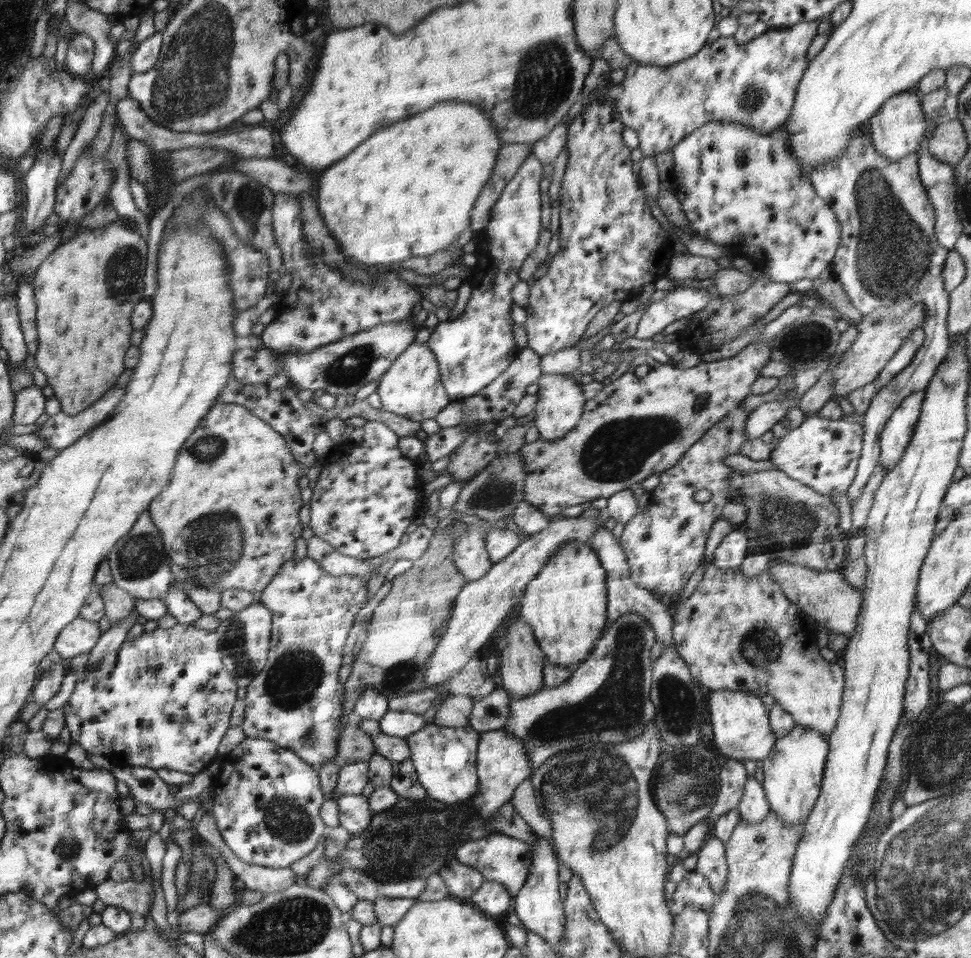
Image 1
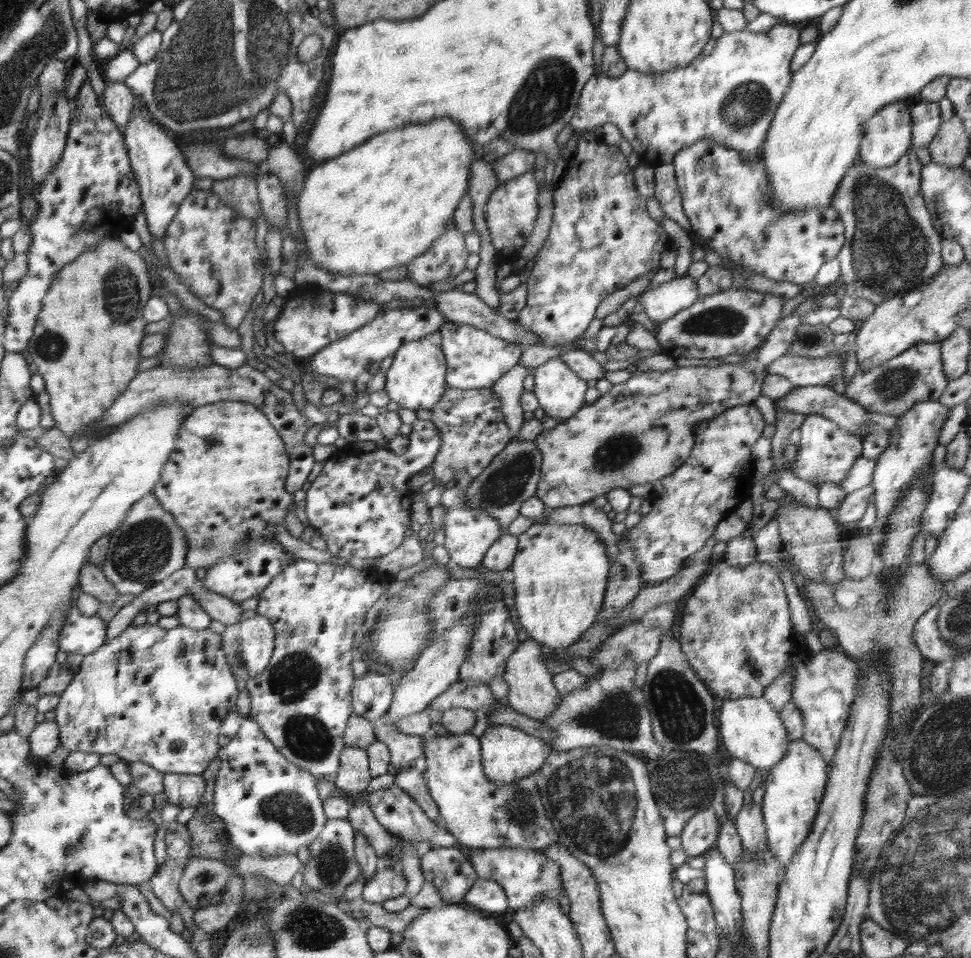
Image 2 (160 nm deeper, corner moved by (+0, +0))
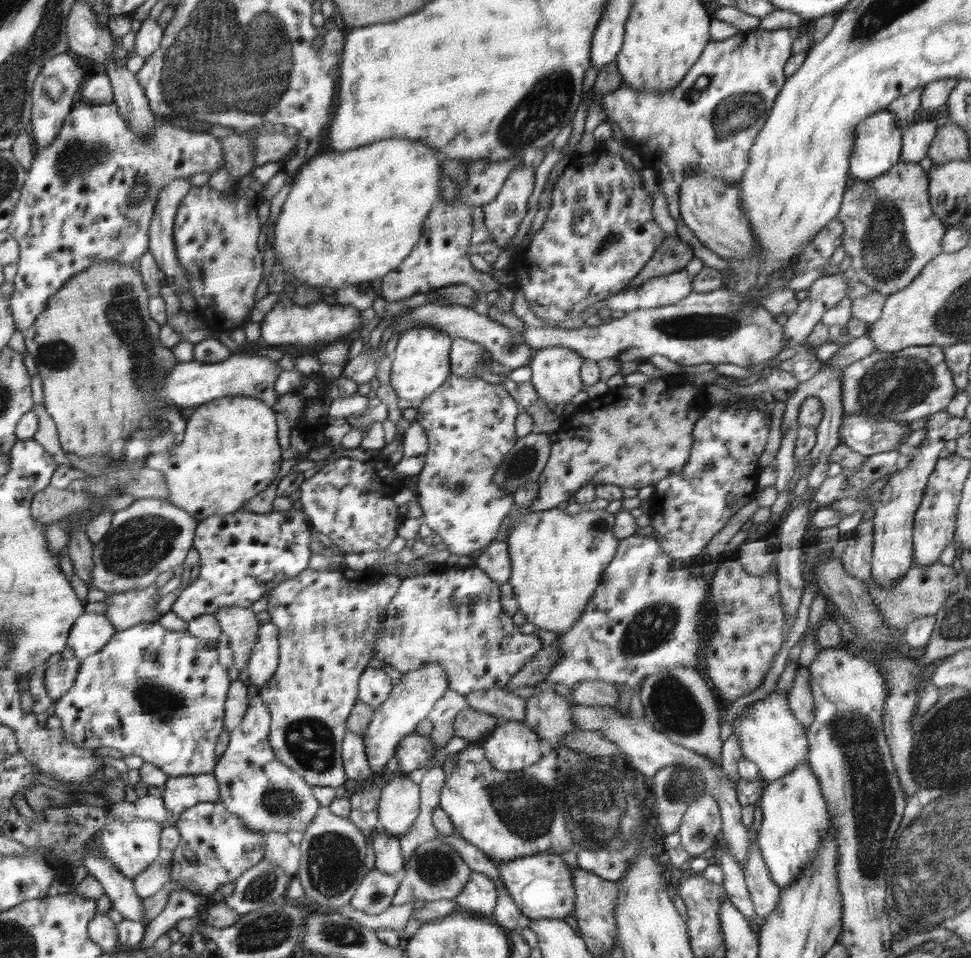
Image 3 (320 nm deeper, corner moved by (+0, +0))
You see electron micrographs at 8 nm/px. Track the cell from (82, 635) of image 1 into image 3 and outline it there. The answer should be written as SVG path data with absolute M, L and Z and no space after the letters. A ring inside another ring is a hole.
M84 612L73 625L67 646L82 660L103 650L116 633L117 630L107 615Z

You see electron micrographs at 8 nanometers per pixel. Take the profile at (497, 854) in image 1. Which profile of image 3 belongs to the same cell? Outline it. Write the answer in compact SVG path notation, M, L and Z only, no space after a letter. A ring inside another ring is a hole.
M538 853L530 857L515 860L496 861L500 878L507 893L516 906L529 919L559 918L574 916L576 909L576 890L573 882L573 870L568 866L563 855Z

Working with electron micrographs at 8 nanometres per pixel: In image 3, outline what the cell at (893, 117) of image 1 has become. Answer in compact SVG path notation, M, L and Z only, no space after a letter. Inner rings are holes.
M881 109L860 121L855 126L855 141L850 155L851 181L870 181L880 177L895 166L900 160L902 133L895 123L895 116L889 110Z

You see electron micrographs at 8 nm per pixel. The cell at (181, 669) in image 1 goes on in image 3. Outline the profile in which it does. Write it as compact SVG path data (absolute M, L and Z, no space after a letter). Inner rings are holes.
M143 622L117 632L103 650L81 660L74 685L56 701L55 716L61 721L61 729L76 746L116 748L124 755L140 756L143 762L159 766L170 777L212 773L218 764L215 748L223 731L230 678L222 666L222 674L218 674L218 654L210 650L208 642L187 630L168 630L159 622ZM214 666L216 674L210 672Z

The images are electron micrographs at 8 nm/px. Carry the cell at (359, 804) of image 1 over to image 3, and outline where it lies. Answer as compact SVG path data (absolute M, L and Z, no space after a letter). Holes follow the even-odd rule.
M381 831L374 839L375 869L388 874L400 875L405 866L405 858L398 837Z

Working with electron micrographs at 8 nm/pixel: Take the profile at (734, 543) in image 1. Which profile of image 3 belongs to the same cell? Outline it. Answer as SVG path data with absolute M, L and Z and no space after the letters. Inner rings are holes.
M752 537L738 547L738 561L742 568L754 576L766 574L771 570L777 555L768 550L769 541L765 538Z

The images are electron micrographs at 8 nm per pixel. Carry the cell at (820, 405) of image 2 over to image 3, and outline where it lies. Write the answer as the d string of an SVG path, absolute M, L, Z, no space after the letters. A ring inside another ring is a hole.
M843 414L841 443L864 456L901 450L902 439L912 429L905 423L876 420L862 414Z

